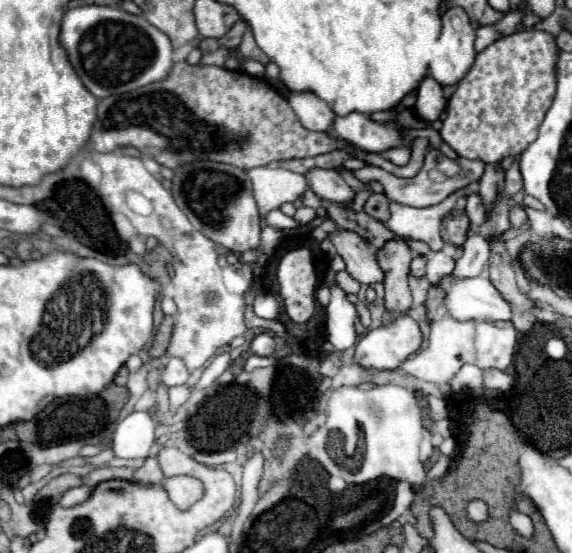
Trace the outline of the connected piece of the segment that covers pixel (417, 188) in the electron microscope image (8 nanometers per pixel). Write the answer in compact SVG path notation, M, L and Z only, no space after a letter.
M430 149L428 155L426 155L422 171L416 177L412 177L412 179L400 179L400 177L394 177L392 173L388 173L384 169L370 167L370 165L366 165L362 169L356 169L352 173L362 183L370 183L370 181L382 183L384 195L390 201L396 201L396 203L402 203L402 205L410 205L410 207L430 207L430 205L436 205L436 203L444 201L454 191L458 191L458 189L478 181L484 175L484 163L482 161L468 161L464 157L452 161L446 155L442 155L438 149Z

